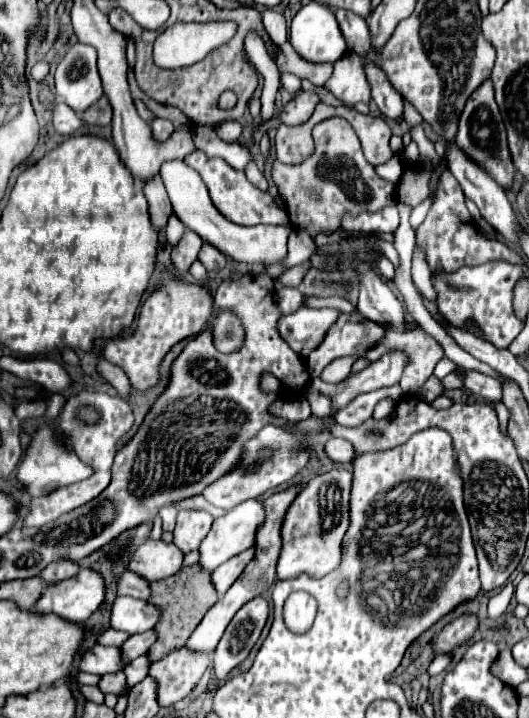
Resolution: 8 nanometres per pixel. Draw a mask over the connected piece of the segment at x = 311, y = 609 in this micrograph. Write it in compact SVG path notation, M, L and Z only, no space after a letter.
M298 591L292 593L284 607L284 621L296 633L304 633L310 629L316 615L316 601L312 595Z

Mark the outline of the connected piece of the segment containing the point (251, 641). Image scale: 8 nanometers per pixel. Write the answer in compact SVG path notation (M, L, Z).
M254 597L236 613L214 651L214 671L218 679L224 679L248 657L266 625L266 619L268 603L264 597Z

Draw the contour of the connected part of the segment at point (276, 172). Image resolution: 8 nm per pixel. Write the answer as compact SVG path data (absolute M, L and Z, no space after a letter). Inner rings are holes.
M332 117L316 125L312 135L314 153L306 161L298 165L274 161L272 165L272 179L286 201L290 221L296 229L304 229L310 235L336 231L340 227L340 217L346 211L376 211L394 203L396 185L376 175L374 167L364 159L360 139L348 121L342 117Z

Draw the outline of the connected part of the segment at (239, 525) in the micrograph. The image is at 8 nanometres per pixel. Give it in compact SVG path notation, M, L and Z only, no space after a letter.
M248 499L240 505L236 505L236 509L228 511L226 515L214 519L214 525L210 529L210 533L206 535L206 539L200 545L200 565L208 571L214 571L218 565L222 565L226 559L242 553L244 549L254 545L256 533L260 529L260 525L264 523L264 505L260 499Z

